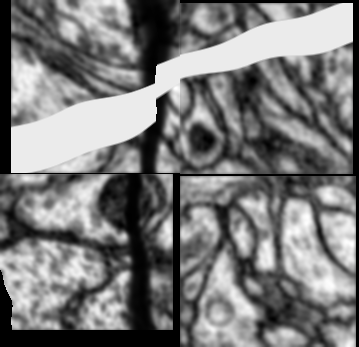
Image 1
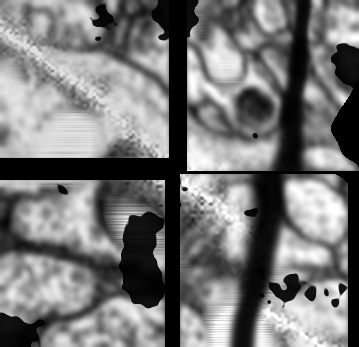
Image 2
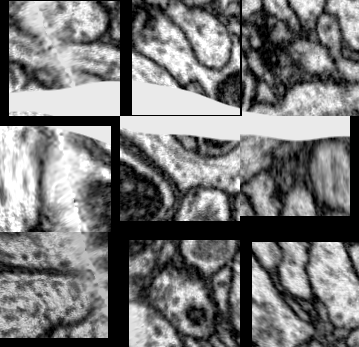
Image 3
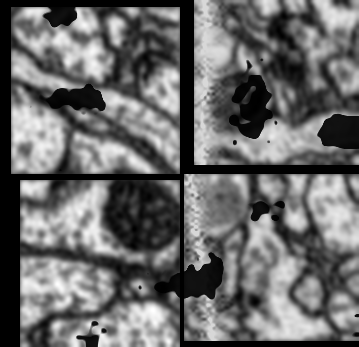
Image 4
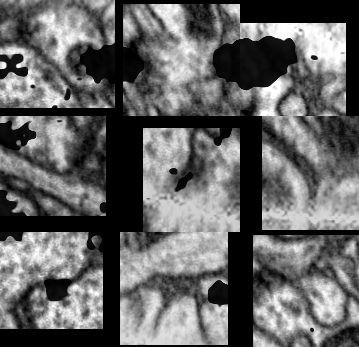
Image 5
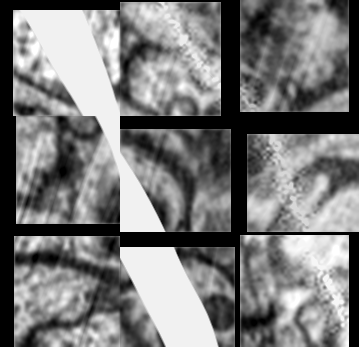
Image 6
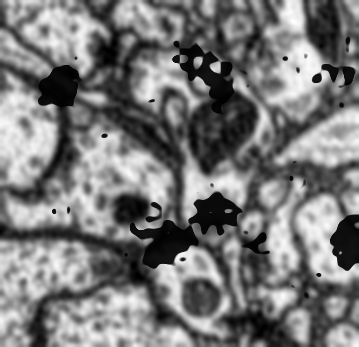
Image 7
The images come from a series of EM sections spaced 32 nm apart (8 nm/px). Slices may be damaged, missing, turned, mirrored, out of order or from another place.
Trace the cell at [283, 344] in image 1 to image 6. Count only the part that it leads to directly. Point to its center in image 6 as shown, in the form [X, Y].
[313, 318]

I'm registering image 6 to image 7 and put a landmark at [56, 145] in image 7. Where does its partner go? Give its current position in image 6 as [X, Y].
[58, 156]

